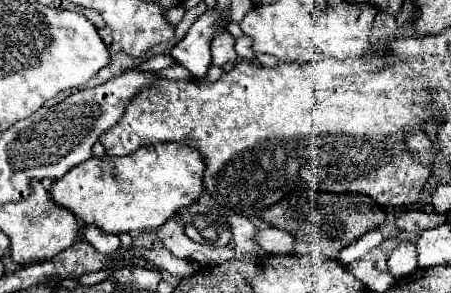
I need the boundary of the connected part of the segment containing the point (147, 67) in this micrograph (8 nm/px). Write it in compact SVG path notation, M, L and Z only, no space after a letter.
M168 54L156 55L151 57L148 61L144 62L140 66L135 66L134 70L158 72L166 67L176 64L175 60Z

